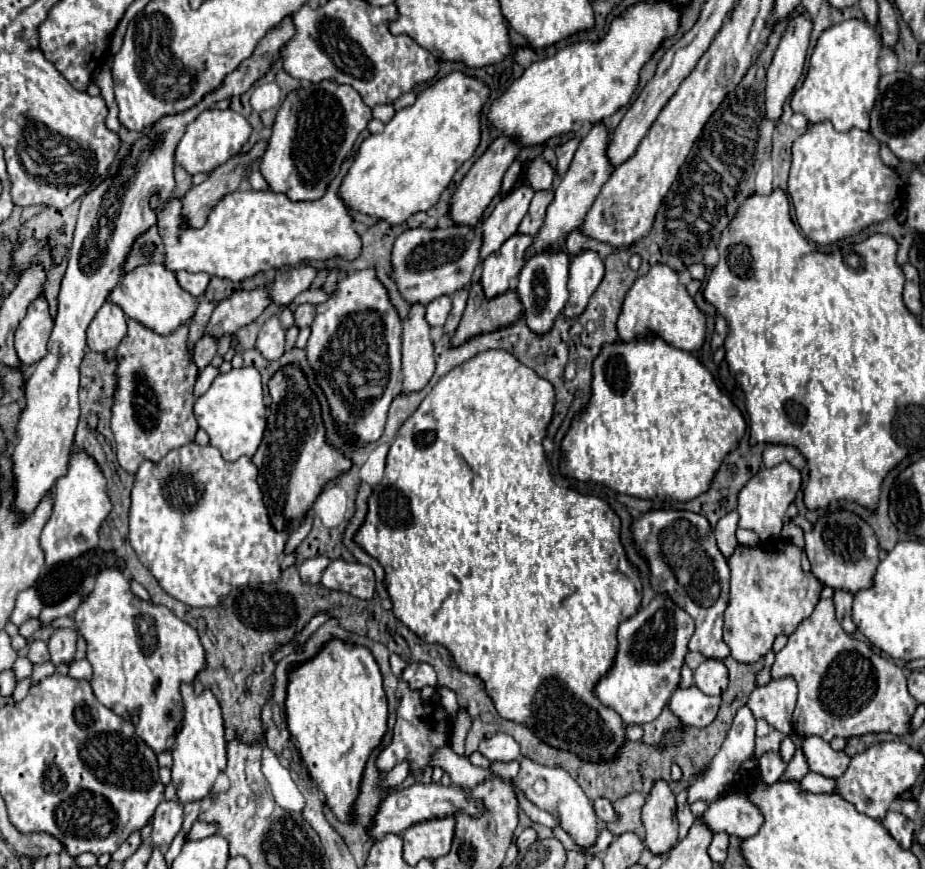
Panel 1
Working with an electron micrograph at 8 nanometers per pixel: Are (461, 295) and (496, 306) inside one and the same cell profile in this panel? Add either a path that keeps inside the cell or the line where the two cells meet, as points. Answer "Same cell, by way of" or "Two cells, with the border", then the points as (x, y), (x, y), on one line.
Two cells, with the border (451, 335), (457, 330), (457, 327), (459, 326), (459, 323), (461, 322), (463, 315), (465, 314), (465, 309), (467, 306), (469, 296), (468, 287)

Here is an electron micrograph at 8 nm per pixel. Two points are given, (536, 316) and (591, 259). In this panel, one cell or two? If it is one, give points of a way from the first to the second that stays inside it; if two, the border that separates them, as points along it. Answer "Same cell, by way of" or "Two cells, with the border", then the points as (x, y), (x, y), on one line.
Two cells, with the border (562, 314), (563, 309), (565, 308), (567, 301), (569, 300), (568, 282), (572, 256)

